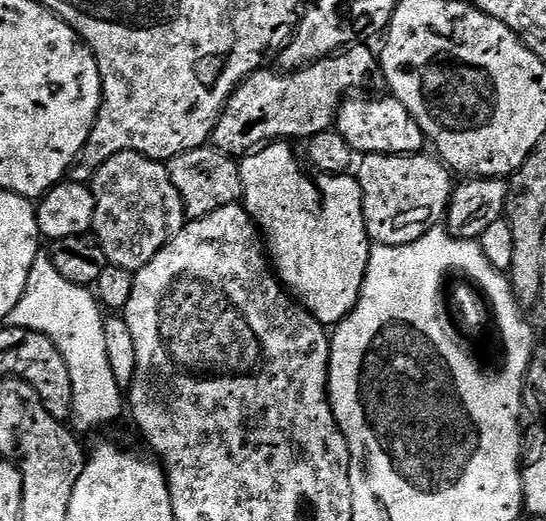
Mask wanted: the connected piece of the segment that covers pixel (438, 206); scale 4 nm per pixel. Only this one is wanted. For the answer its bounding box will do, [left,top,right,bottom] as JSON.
[356,153,452,245]

